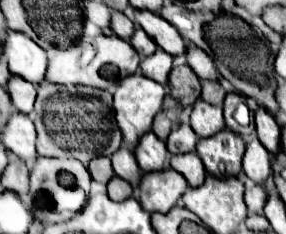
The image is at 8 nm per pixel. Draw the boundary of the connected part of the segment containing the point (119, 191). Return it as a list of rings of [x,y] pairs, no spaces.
[[[113,176],[111,182],[107,184],[107,194],[109,194],[109,198],[111,198],[113,202],[123,202],[125,198],[131,196],[131,192],[133,192],[133,188],[127,186],[127,182],[121,180],[119,176]]]

